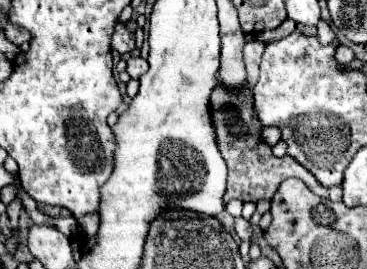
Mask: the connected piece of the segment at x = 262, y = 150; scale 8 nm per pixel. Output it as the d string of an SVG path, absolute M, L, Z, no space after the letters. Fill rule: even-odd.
M254 40L244 46L244 66L246 66L246 84L238 90L226 88L222 82L212 90L210 94L210 118L216 132L216 144L222 154L222 158L228 164L228 186L224 194L224 202L238 198L242 202L260 202L260 200L272 200L278 186L286 178L300 178L314 194L326 198L326 200L342 200L342 186L324 188L304 166L300 166L296 160L292 160L288 154L282 158L276 158L272 154L272 146L268 146L260 132L260 118L256 118L256 106L252 98L252 90L258 80L258 66L260 56L264 52L264 44Z

